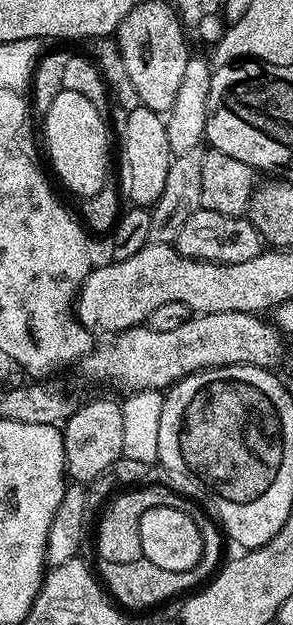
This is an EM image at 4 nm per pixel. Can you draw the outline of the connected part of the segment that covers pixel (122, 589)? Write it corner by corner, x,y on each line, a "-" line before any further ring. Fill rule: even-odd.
208,535
204,539
203,553
197,562
197,566
193,566
193,570
165,570
162,566
153,566
153,562
145,559
137,562
105,562
100,559
97,564
97,572
111,599
124,609
155,608
158,604
173,599
174,596
180,595
179,597
182,597
192,590
206,585
212,579
220,567
219,555
223,552
224,537
219,536

